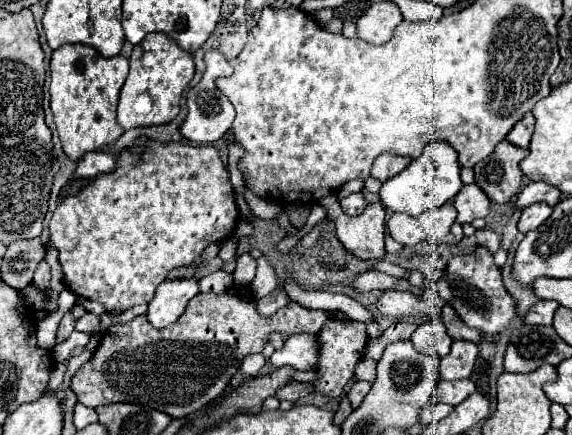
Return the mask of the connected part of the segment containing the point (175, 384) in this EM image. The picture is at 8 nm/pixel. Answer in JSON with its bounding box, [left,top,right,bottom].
[72,291,326,419]

